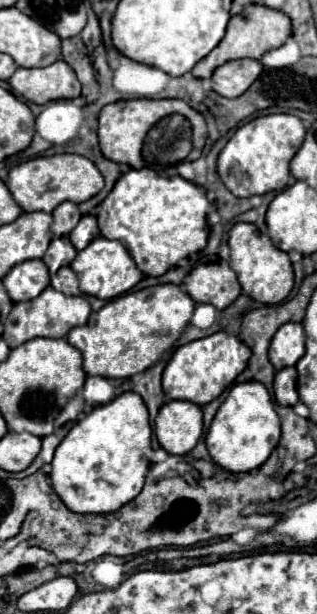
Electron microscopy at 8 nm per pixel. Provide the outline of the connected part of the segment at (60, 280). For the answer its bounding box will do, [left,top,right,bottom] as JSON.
[51,267,81,295]

